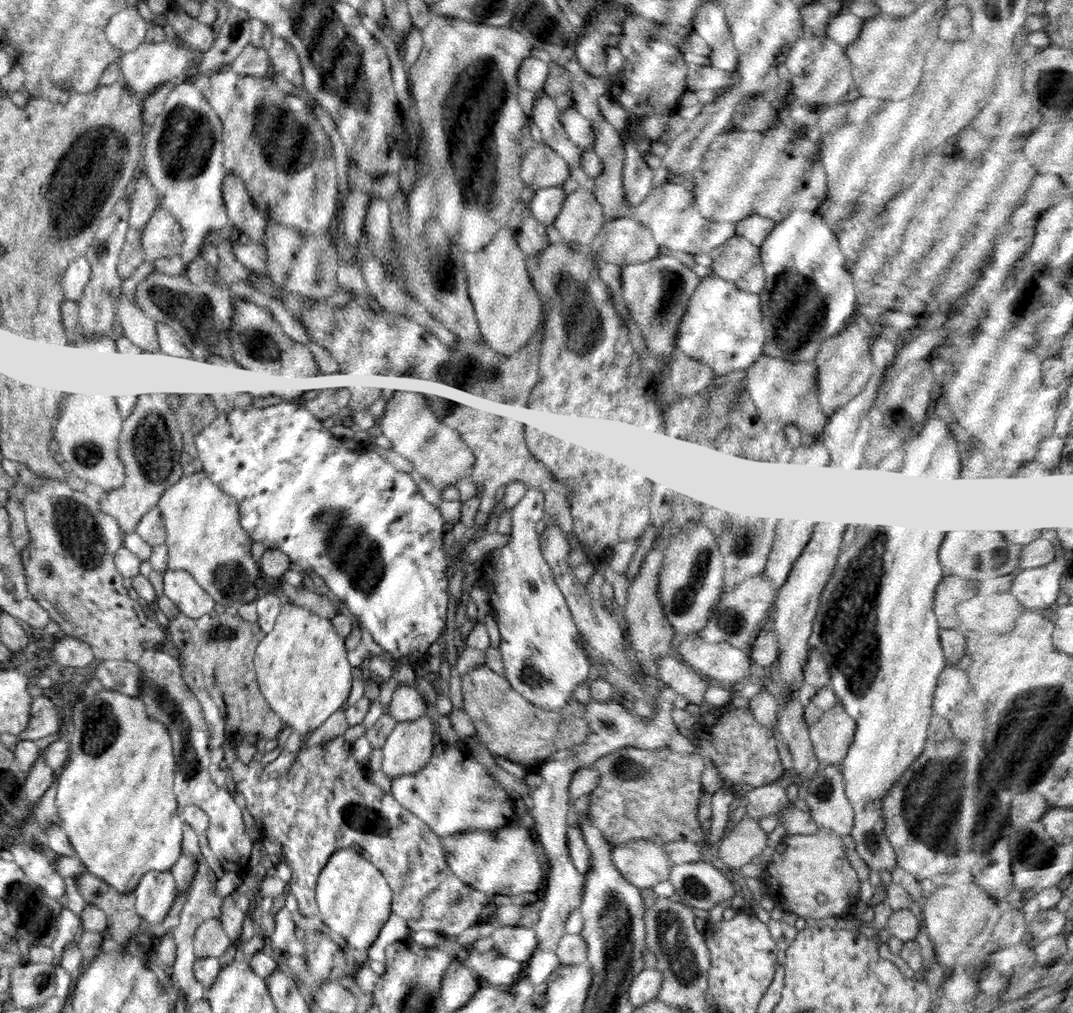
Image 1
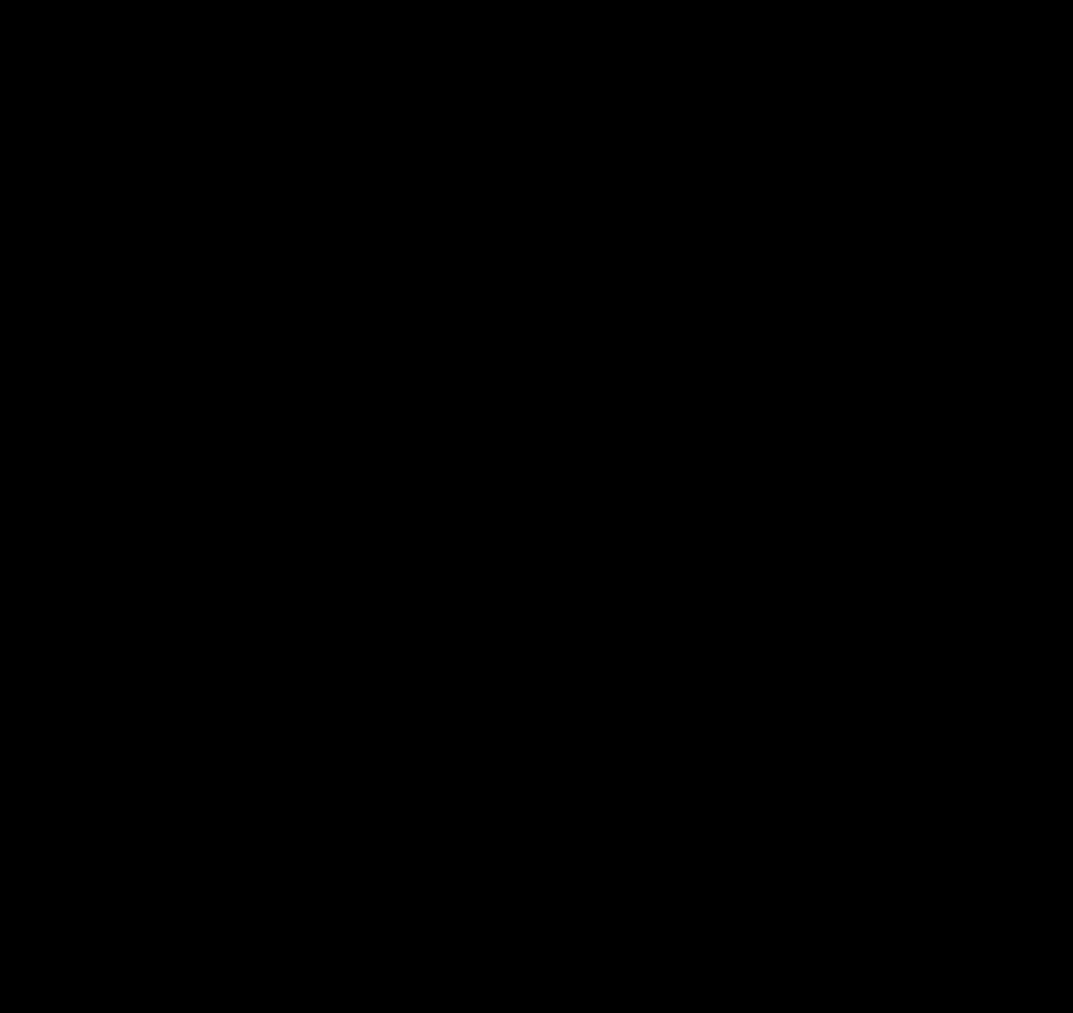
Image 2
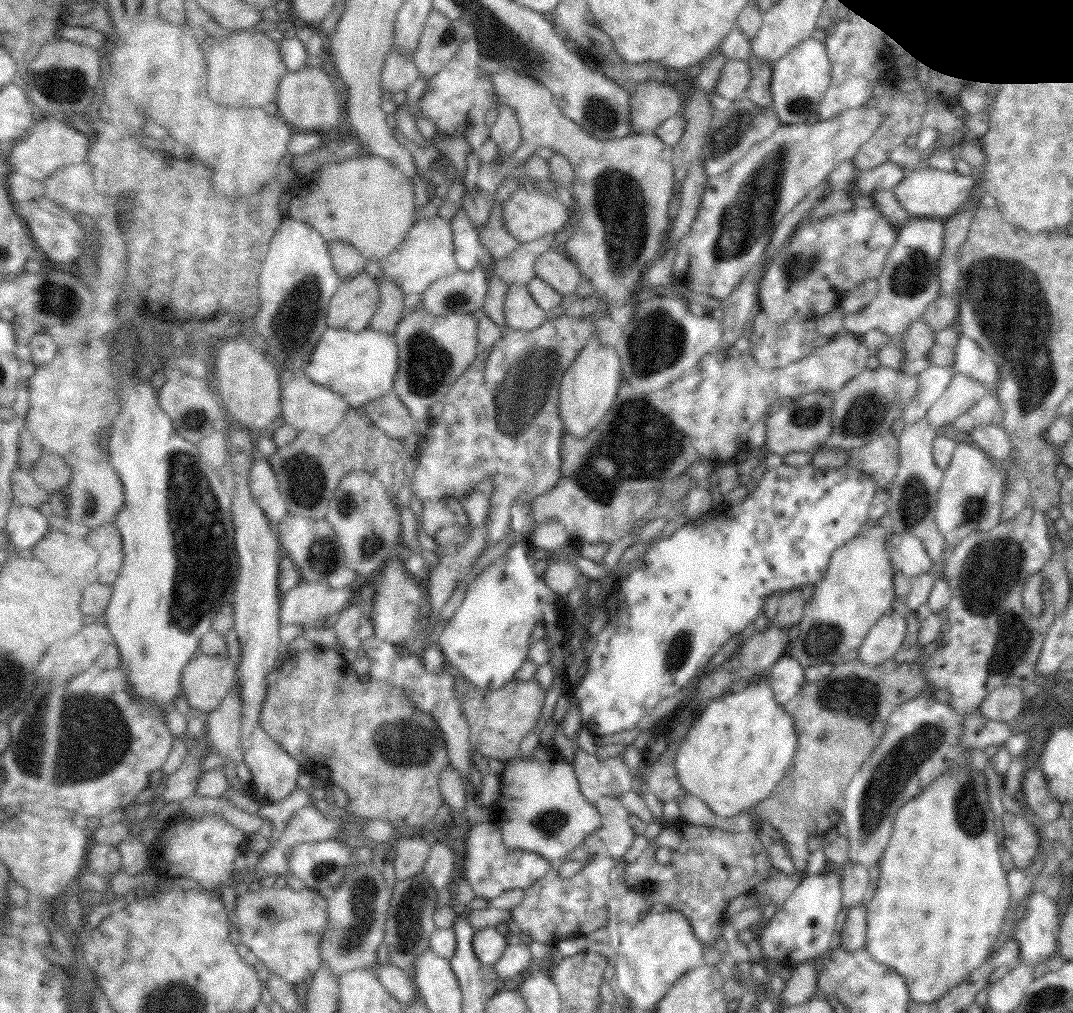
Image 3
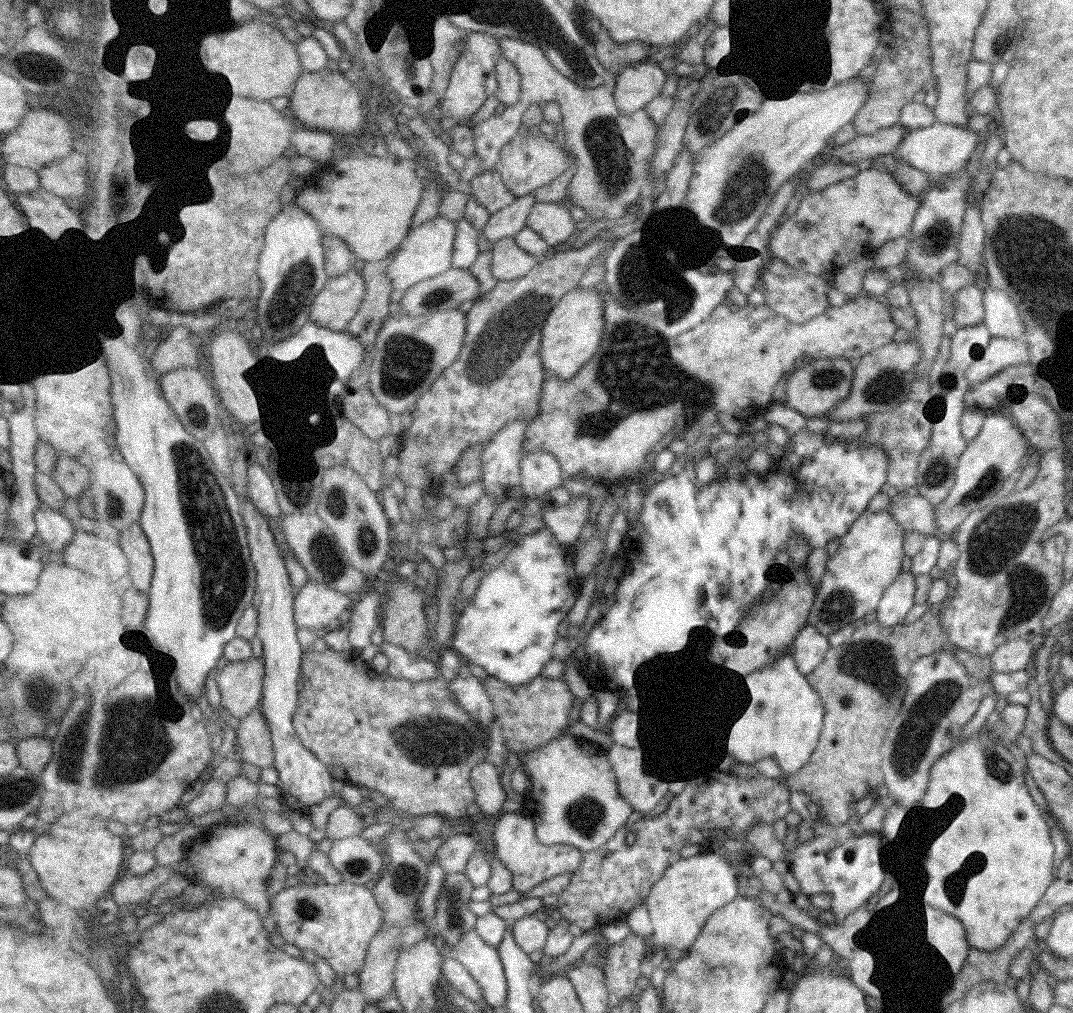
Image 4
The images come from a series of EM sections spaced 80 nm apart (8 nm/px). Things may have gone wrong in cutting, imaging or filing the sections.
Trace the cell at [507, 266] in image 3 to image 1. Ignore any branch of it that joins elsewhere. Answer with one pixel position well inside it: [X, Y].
[545, 114]

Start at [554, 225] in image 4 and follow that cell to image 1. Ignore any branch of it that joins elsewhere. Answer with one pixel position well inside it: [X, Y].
[542, 168]

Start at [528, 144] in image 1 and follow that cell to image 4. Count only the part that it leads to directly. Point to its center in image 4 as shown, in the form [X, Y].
[604, 128]

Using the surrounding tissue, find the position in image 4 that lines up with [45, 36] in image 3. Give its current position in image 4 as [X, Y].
[29, 22]

